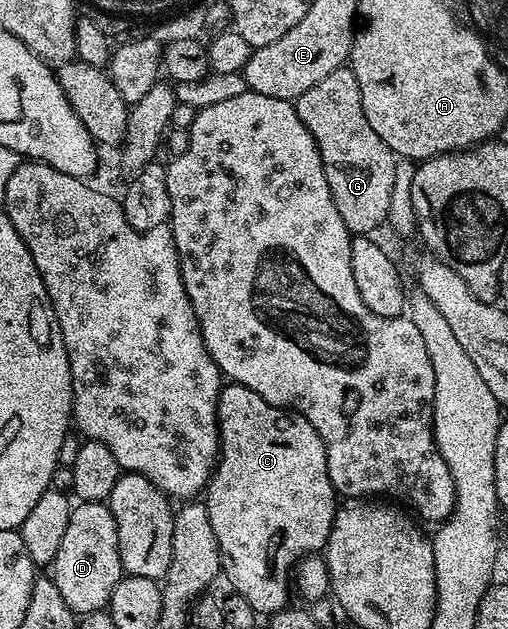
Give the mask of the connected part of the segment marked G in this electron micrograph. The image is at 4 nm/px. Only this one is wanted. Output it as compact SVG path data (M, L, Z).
M350 67L333 70L333 74L329 74L329 78L321 78L317 86L309 86L309 90L305 90L305 94L294 101L294 106L319 148L325 178L333 194L337 214L341 214L341 222L345 222L353 234L371 234L374 228L384 227L387 224L389 202L393 198L393 174L397 157L389 150L389 146L385 146L385 142L381 142L381 138L377 138L377 130L369 126L369 118L365 118L365 110L361 106L361 86Z

